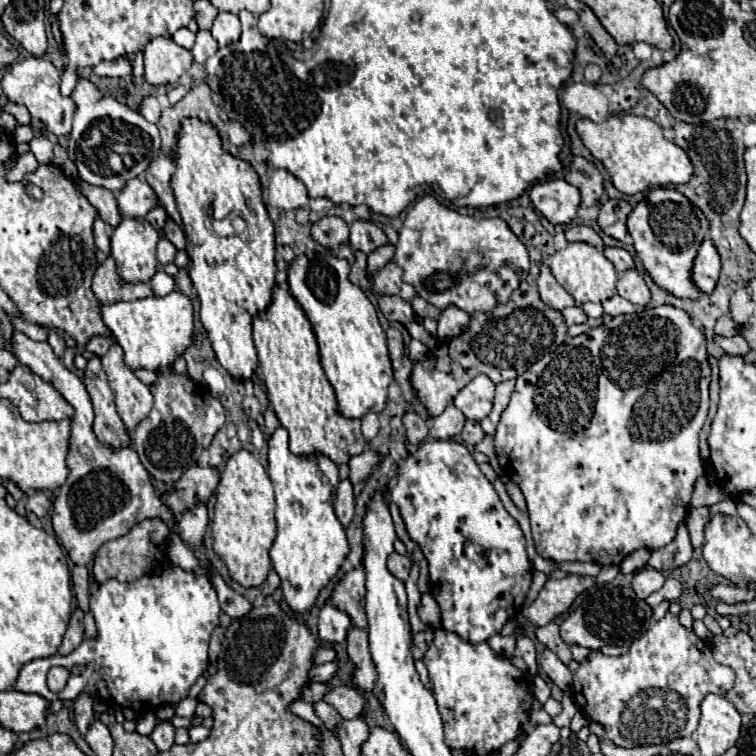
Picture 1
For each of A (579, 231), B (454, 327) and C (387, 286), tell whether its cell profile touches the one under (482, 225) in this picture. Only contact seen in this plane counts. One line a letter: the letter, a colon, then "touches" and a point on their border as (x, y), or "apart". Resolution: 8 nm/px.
A: apart
B: touches (456, 306)
C: touches (402, 276)

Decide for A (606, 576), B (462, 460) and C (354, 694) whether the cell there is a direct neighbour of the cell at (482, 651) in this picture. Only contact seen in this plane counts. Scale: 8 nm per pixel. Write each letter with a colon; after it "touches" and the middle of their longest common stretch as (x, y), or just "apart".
A: apart
B: touches (462, 637)
C: apart

